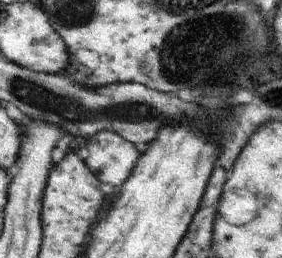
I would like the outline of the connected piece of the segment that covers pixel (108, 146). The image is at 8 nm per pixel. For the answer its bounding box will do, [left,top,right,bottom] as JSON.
[82,131,141,187]

